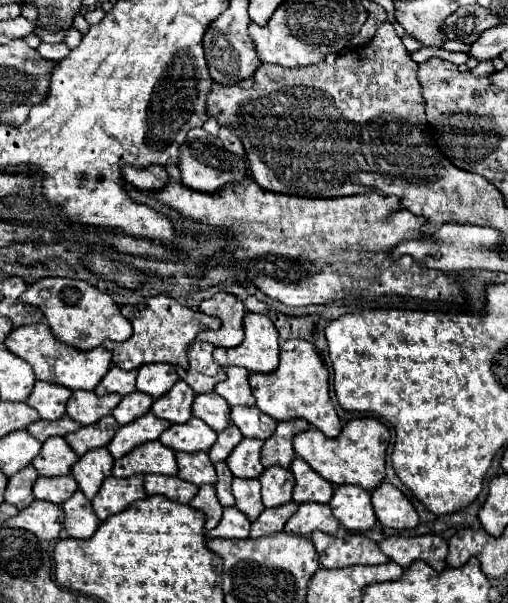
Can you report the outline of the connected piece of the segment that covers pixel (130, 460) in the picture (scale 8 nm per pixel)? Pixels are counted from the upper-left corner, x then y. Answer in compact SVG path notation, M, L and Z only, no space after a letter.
M159 440L137 446L113 464L115 478L127 478L133 474L177 474L175 452Z

